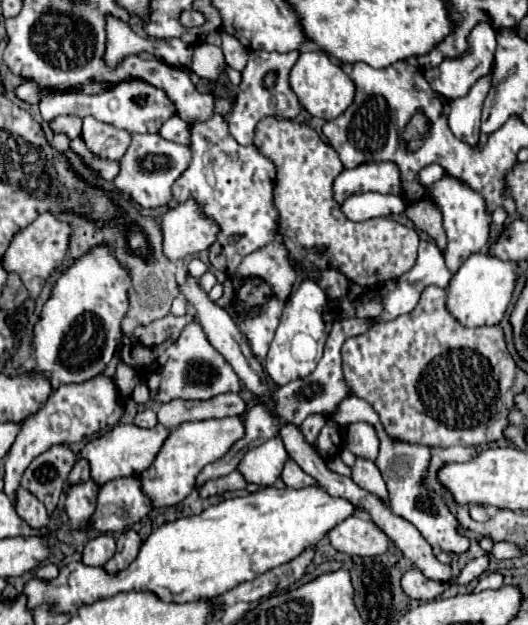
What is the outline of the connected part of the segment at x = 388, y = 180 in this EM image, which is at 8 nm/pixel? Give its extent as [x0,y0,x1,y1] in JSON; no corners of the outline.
[332,162,402,204]

